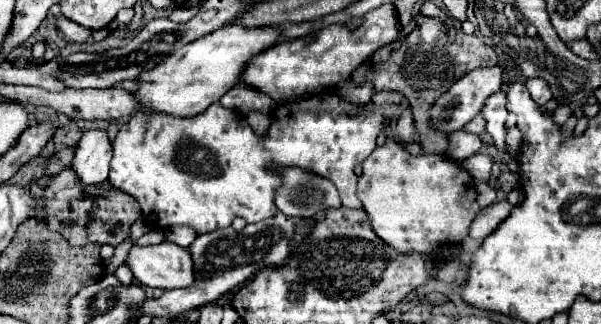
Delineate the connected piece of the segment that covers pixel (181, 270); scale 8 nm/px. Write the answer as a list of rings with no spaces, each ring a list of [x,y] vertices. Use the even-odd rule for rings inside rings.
[[[168,240],[144,248],[134,244],[124,264],[132,276],[148,288],[174,290],[192,284],[192,258],[188,250]]]

